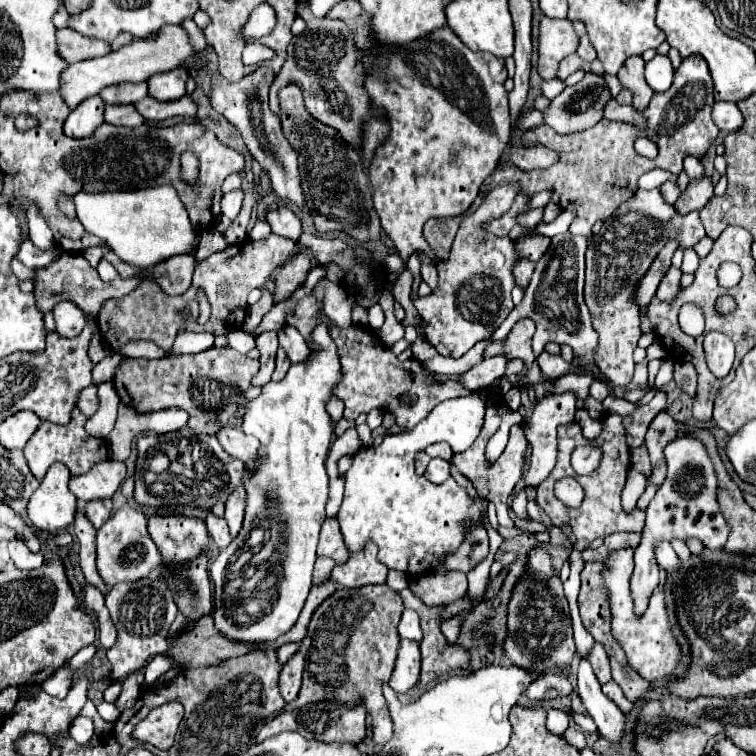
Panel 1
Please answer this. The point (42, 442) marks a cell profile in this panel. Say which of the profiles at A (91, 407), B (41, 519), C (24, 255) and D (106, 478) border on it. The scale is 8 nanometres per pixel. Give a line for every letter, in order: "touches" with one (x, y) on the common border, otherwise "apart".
A: touches (82, 412)
B: touches (59, 462)
C: apart
D: touches (90, 468)

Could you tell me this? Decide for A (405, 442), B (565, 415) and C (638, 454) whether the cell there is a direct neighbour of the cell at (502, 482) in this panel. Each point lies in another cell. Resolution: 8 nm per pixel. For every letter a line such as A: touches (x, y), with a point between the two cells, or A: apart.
A: touches (481, 427)
B: touches (526, 439)
C: apart

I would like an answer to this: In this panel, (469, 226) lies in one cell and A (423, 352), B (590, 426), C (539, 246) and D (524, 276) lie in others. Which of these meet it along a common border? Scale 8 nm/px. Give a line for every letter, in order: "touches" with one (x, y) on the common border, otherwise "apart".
A: touches (431, 343)
B: apart
C: touches (515, 250)
D: touches (512, 271)

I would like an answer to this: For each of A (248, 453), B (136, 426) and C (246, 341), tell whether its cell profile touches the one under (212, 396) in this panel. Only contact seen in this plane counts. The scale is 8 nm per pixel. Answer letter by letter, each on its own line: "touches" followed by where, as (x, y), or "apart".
A: touches (226, 425)
B: touches (157, 410)
C: touches (236, 350)

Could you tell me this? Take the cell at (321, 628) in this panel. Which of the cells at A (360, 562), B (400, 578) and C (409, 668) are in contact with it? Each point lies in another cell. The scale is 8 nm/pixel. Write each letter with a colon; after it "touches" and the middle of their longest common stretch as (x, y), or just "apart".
A: touches (362, 586)
B: touches (391, 588)
C: touches (395, 661)

